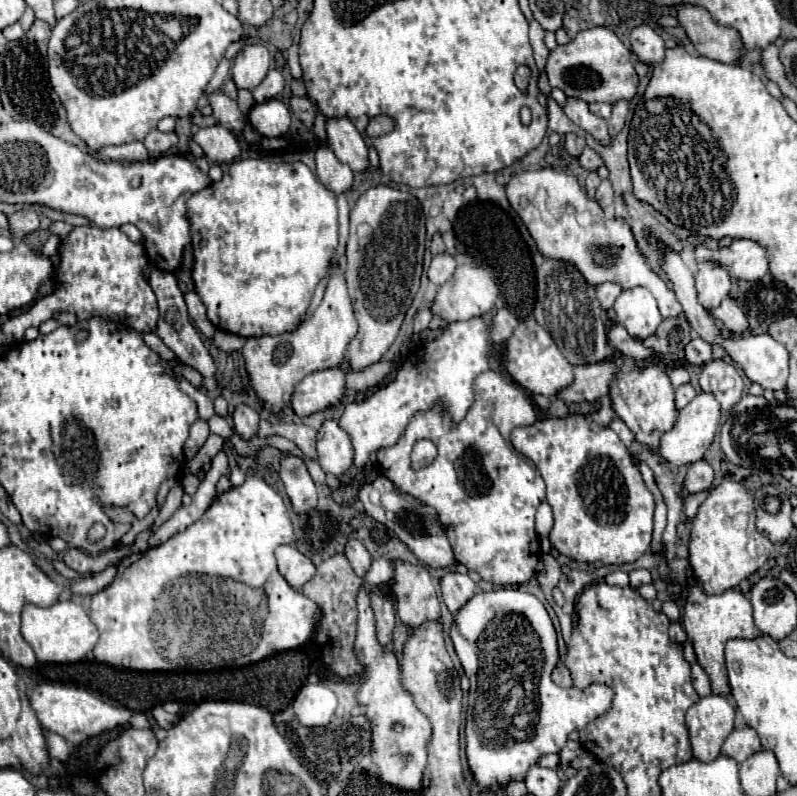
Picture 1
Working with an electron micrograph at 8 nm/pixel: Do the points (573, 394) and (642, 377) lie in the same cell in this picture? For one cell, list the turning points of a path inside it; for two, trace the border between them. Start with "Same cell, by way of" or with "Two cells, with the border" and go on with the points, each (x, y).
Two cells, with the border (606, 398), (606, 395), (609, 393), (611, 380), (614, 379), (616, 375), (618, 375), (618, 370)

